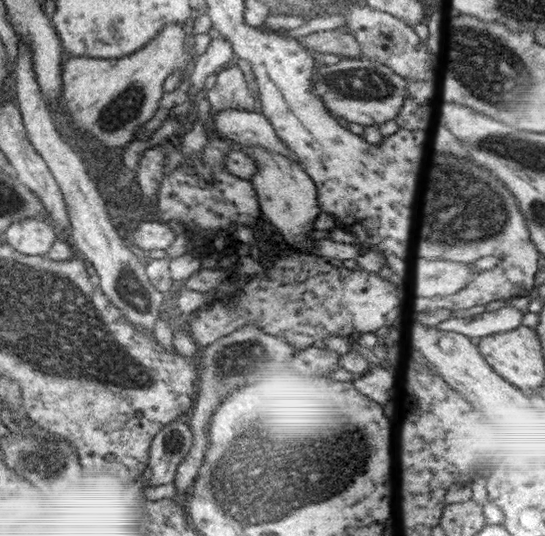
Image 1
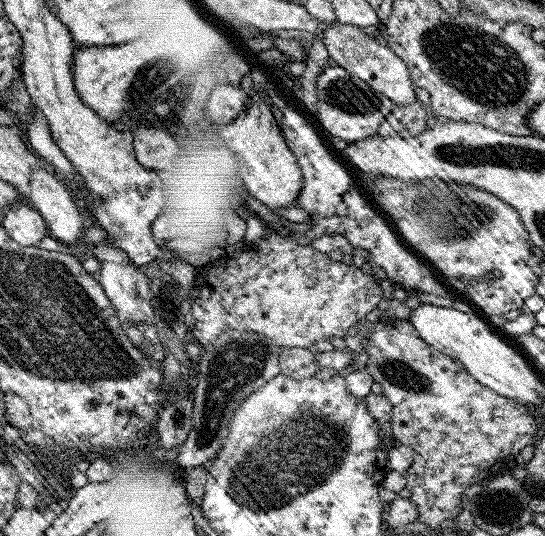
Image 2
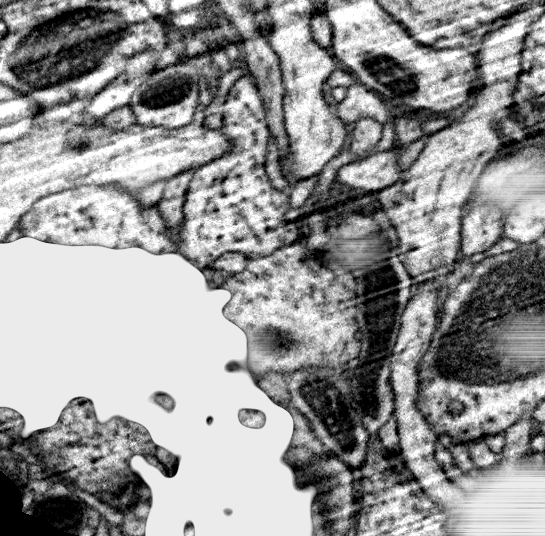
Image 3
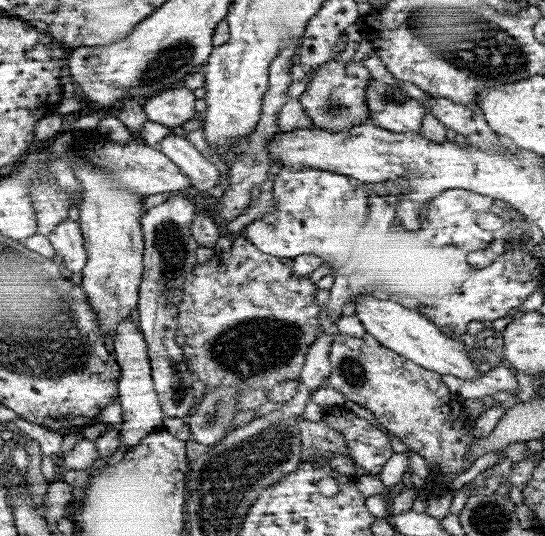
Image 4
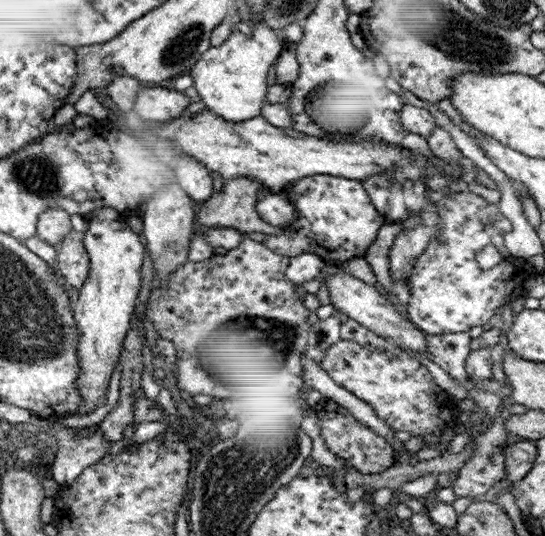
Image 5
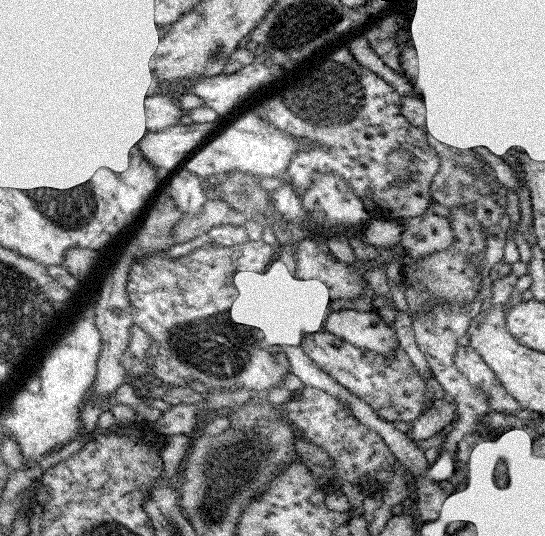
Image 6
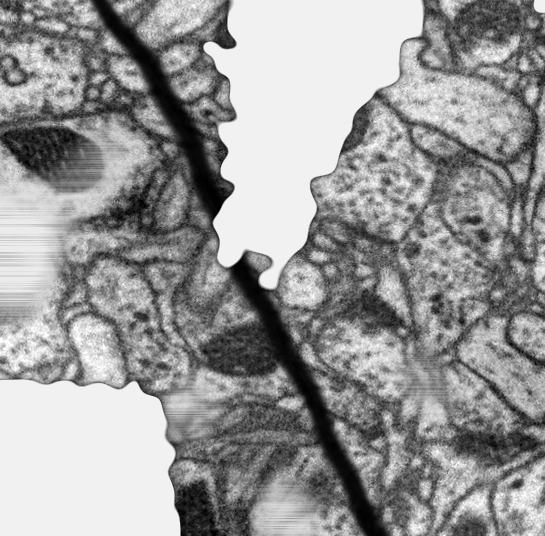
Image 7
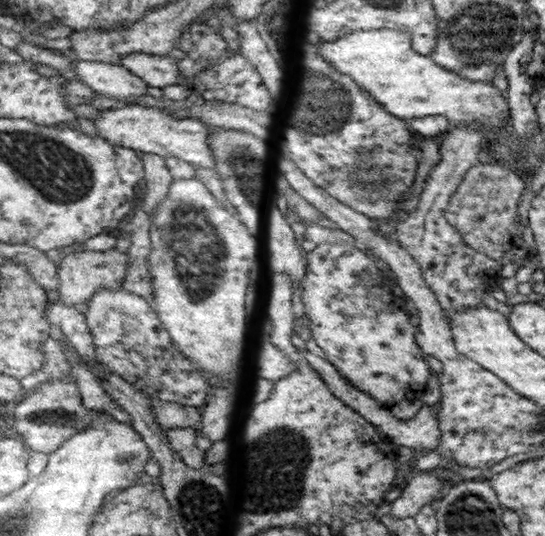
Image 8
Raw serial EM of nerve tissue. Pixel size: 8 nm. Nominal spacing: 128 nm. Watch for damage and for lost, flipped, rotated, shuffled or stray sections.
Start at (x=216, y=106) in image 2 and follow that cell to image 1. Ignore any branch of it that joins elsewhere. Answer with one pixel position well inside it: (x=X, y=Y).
(x=239, y=127)

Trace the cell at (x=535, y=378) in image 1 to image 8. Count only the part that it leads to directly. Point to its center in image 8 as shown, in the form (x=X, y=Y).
(x=543, y=332)

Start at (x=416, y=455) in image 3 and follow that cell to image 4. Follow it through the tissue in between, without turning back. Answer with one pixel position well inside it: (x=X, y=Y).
(x=139, y=404)

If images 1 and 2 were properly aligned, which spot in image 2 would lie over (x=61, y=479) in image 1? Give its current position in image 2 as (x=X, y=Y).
(x=57, y=478)

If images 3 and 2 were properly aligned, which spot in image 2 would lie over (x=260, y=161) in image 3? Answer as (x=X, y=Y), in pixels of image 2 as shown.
(x=297, y=150)

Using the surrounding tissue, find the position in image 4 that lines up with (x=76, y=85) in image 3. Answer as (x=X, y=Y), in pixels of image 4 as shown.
(x=468, y=85)

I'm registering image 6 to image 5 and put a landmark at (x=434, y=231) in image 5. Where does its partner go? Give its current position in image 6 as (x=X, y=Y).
(x=423, y=220)

